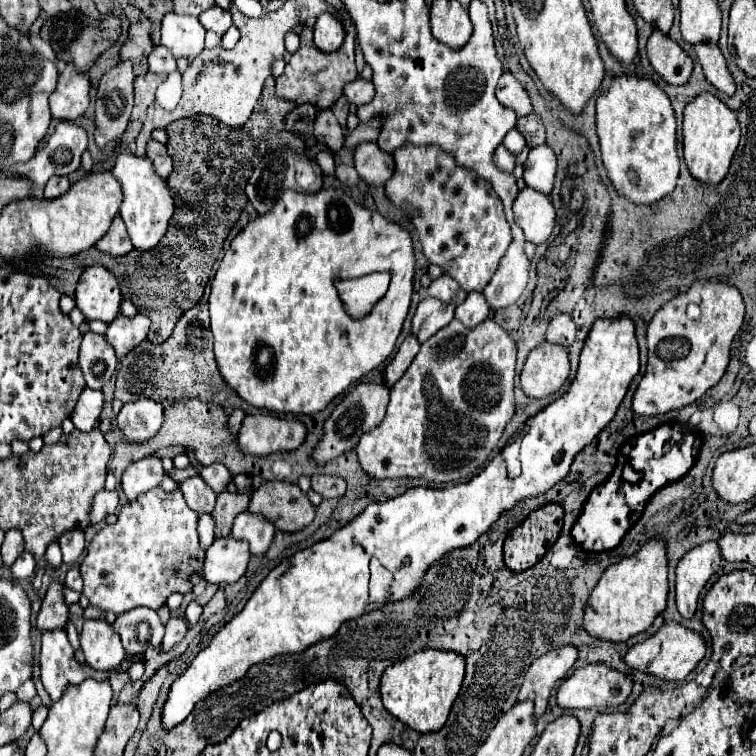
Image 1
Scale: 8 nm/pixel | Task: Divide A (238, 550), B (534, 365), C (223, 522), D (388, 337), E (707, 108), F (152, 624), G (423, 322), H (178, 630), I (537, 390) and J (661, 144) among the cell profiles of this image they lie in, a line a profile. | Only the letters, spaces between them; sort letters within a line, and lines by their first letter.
A
B I
C
D
E
F
G
H
J

